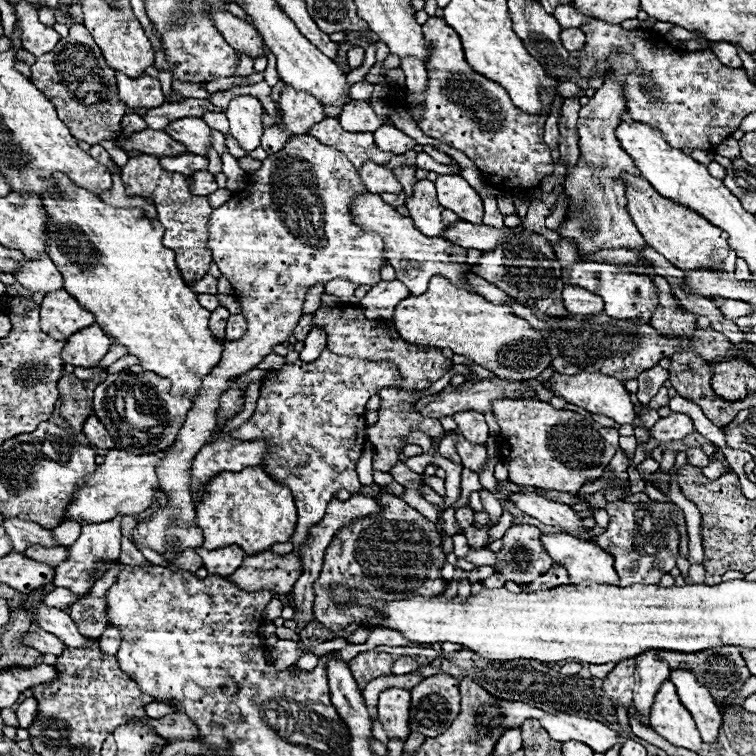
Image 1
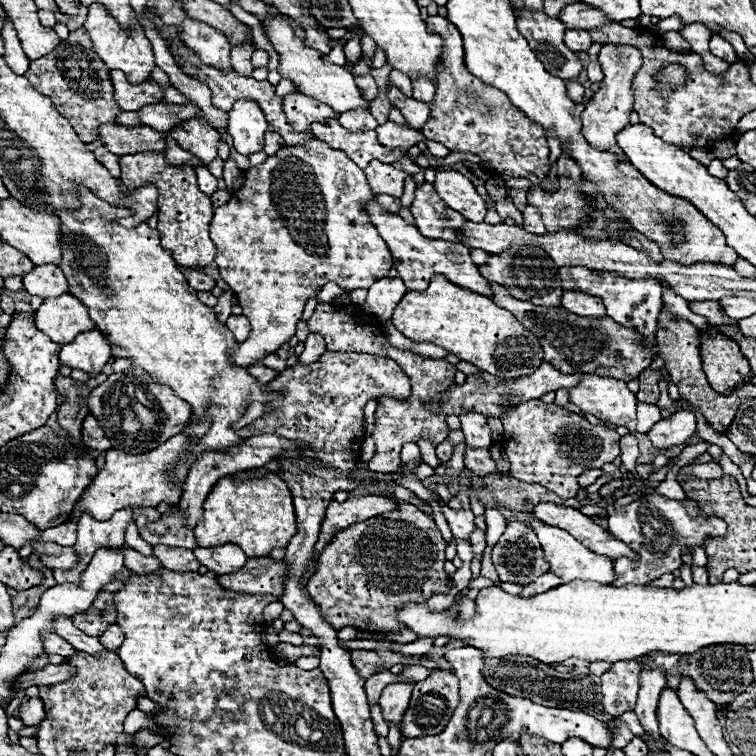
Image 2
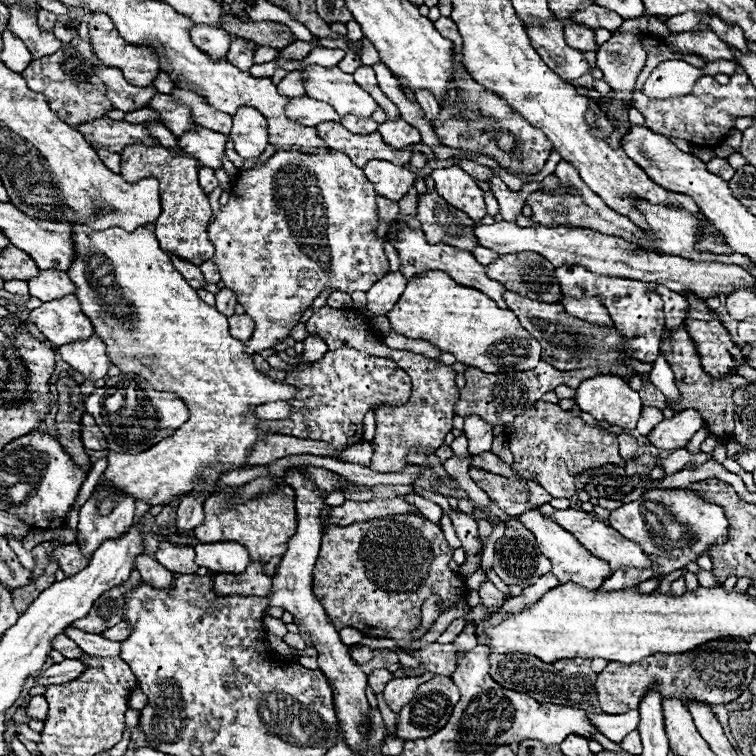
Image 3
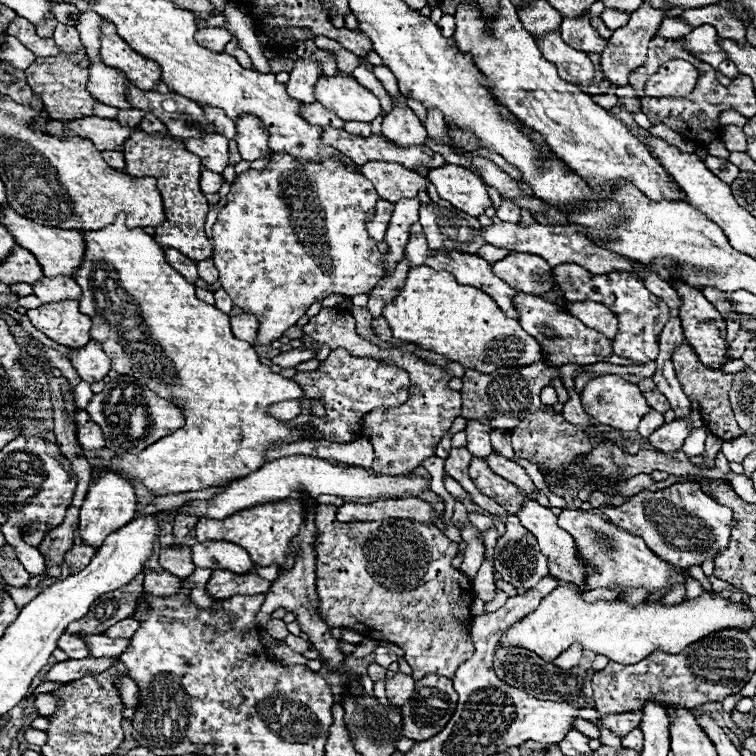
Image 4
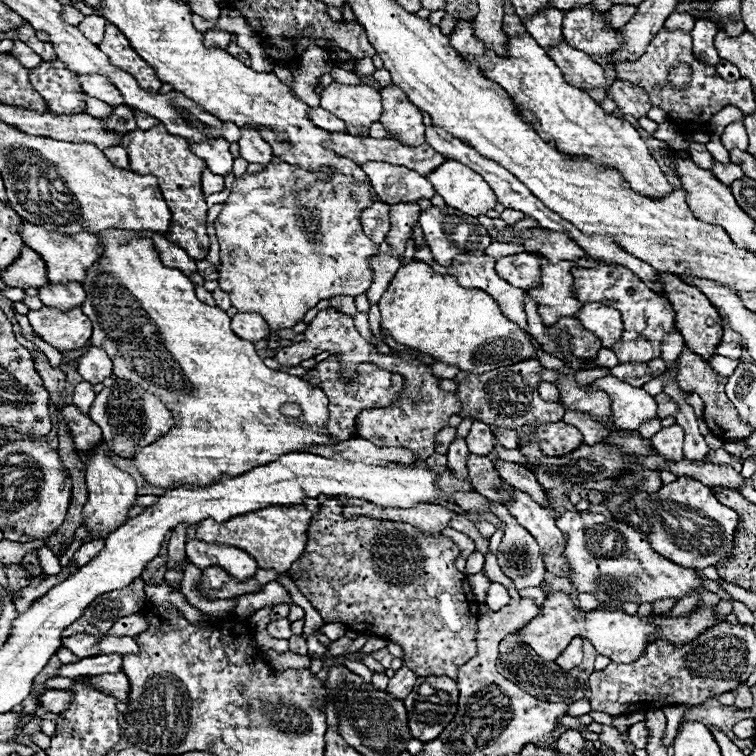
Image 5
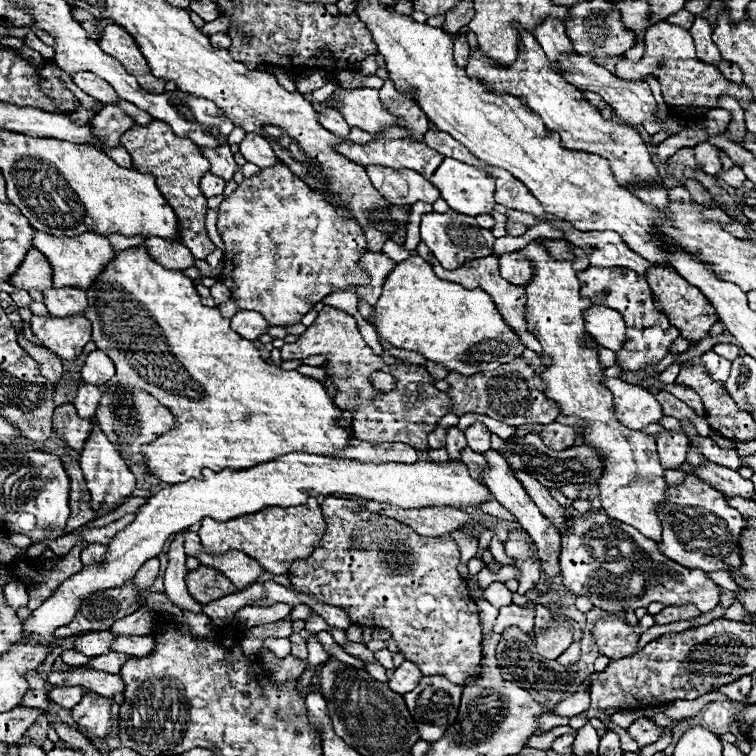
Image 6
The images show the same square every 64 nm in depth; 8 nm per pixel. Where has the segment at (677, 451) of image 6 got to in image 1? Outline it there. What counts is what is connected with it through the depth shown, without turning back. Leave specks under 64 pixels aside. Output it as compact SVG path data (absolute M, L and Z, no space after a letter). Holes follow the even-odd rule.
M670 412L668 416L660 418L654 428L652 428L652 438L660 444L666 442L676 442L688 436L694 430L694 422L690 416L680 414L680 412Z

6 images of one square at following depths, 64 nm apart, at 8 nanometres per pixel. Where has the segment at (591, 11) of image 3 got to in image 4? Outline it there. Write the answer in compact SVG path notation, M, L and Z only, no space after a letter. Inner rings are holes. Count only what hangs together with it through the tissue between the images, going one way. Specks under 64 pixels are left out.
M606 8L602 14L600 14L600 20L610 28L610 30L616 30L620 26L624 26L628 22L628 14L620 12L620 10L612 10L612 8Z

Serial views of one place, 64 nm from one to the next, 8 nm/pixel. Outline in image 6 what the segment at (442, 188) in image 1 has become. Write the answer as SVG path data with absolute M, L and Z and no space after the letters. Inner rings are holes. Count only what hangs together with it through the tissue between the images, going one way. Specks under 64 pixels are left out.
M444 158L430 182L440 190L440 196L448 206L452 210L460 210L460 214L490 214L496 204L492 178L460 160Z

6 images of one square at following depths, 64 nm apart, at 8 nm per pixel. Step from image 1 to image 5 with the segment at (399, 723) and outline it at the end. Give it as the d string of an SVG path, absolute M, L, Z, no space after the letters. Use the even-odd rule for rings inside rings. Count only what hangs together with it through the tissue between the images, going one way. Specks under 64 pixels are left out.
M402 666L402 668L390 678L386 692L388 692L392 698L404 700L404 698L412 692L412 688L414 688L414 684L416 684L416 678L418 678L418 676L416 676L410 668Z

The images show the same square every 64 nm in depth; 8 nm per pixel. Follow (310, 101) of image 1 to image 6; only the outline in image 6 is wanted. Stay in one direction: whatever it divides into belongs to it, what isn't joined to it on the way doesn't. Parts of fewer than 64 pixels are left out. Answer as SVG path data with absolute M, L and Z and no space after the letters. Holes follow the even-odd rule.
M320 110L318 122L336 136L348 136L348 132L350 132L350 126L344 122L344 116L336 114L334 110Z

